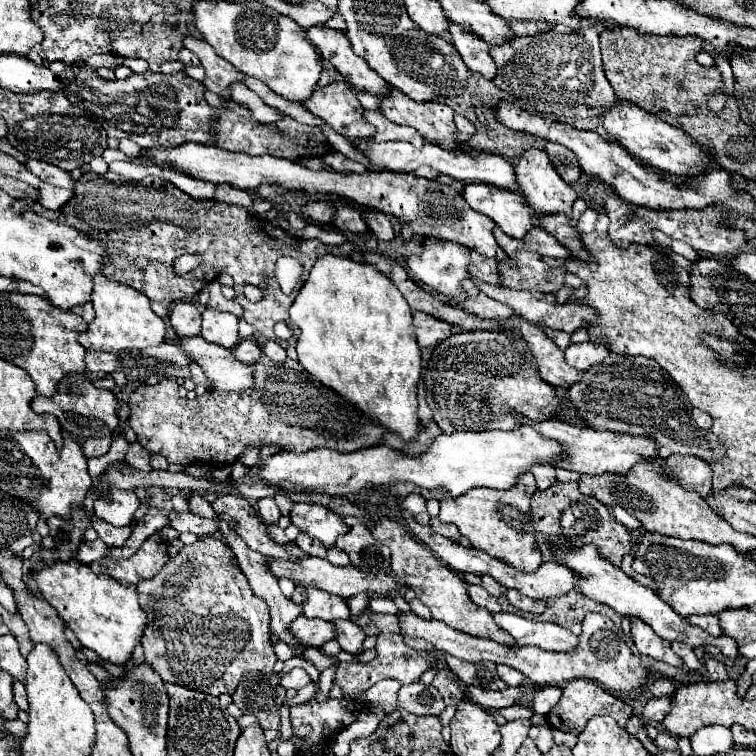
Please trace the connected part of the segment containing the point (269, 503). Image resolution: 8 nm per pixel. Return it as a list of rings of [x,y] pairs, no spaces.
[[[262,498],[258,500],[258,514],[266,524],[274,524],[280,518],[280,510],[274,502],[274,498]]]

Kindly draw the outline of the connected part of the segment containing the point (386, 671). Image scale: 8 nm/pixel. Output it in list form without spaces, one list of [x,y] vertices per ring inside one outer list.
[[[378,634],[378,642],[376,642],[376,652],[378,656],[368,662],[368,664],[362,664],[362,662],[340,662],[340,666],[336,666],[336,674],[334,674],[334,680],[338,680],[342,692],[346,696],[352,696],[352,694],[362,694],[366,692],[370,686],[374,686],[376,682],[384,680],[384,678],[394,678],[401,684],[412,684],[418,682],[418,678],[428,670],[428,662],[426,662],[426,656],[428,652],[418,652],[414,648],[408,648],[404,644],[404,640],[400,638],[400,634]]]

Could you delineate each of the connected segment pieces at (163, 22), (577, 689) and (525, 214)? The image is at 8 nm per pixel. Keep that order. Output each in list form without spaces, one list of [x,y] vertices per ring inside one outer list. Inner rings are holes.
[[[178,12],[178,14],[158,14],[152,16],[152,20],[148,24],[144,24],[142,32],[132,36],[132,38],[116,38],[112,42],[112,52],[124,58],[144,58],[146,62],[154,62],[154,64],[164,64],[164,62],[176,62],[180,60],[178,54],[184,48],[184,36],[192,36],[192,32],[188,30],[190,24],[194,24],[194,14],[192,12]]]
[[[572,680],[562,688],[562,698],[558,700],[558,704],[550,710],[550,714],[546,716],[548,724],[556,730],[562,732],[570,732],[570,734],[578,734],[584,724],[594,716],[594,714],[610,714],[620,726],[626,726],[626,720],[632,716],[632,708],[628,704],[624,704],[622,700],[614,698],[612,694],[608,694],[606,690],[602,690],[596,682],[588,682],[588,680]]]
[[[468,184],[464,198],[476,212],[486,214],[510,238],[524,238],[532,228],[530,208],[520,192],[498,190],[490,184]]]

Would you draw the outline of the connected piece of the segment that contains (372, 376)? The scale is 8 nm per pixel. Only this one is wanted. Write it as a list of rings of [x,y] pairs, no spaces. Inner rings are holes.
[[[324,254],[316,260],[304,288],[290,306],[290,320],[298,328],[298,362],[322,386],[338,392],[364,416],[372,418],[386,430],[398,434],[404,442],[418,432],[418,380],[422,370],[420,346],[414,338],[412,314],[408,302],[396,286],[378,270],[350,258]]]

